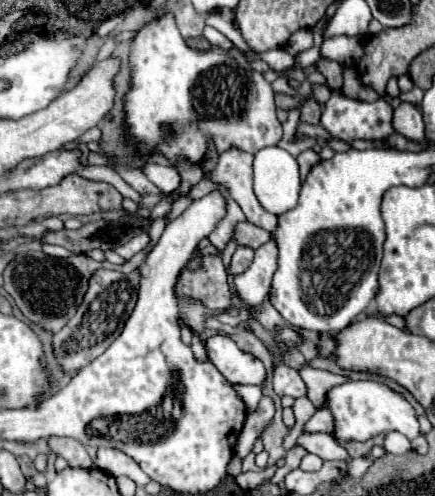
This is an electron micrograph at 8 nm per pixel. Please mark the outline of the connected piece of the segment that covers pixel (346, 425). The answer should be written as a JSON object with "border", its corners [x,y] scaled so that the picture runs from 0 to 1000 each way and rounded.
{"border":[[[793,768],[752,792],[756,825],[770,841],[770,881],[779,889],[844,889],[862,877],[917,869],[936,885],[963,877],[963,849],[949,817],[913,788],[871,768]]]}

